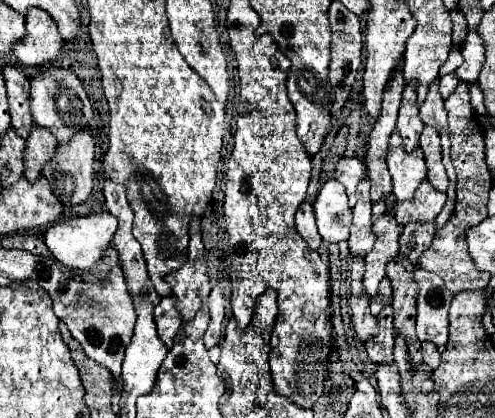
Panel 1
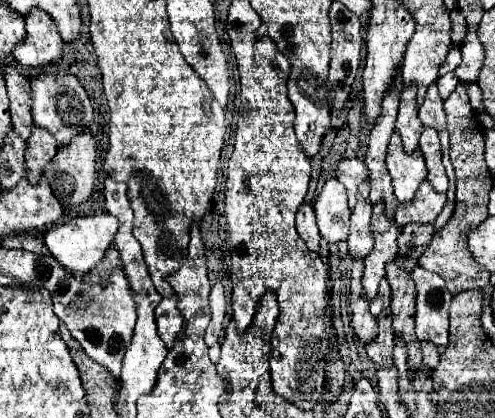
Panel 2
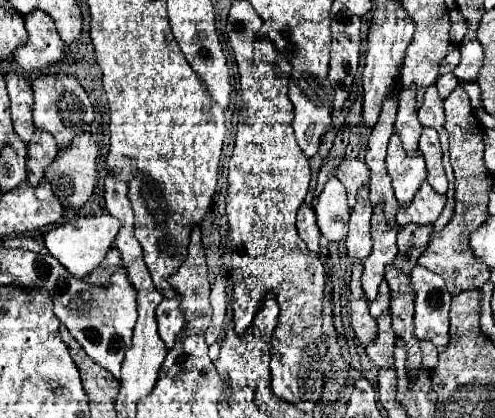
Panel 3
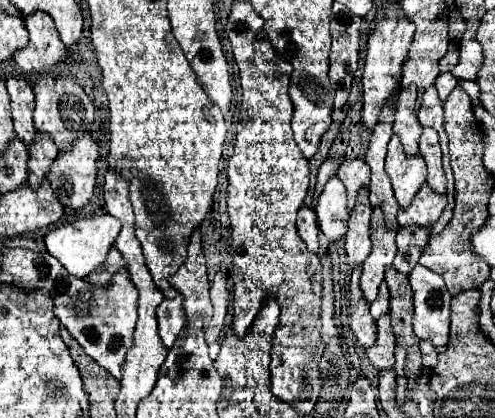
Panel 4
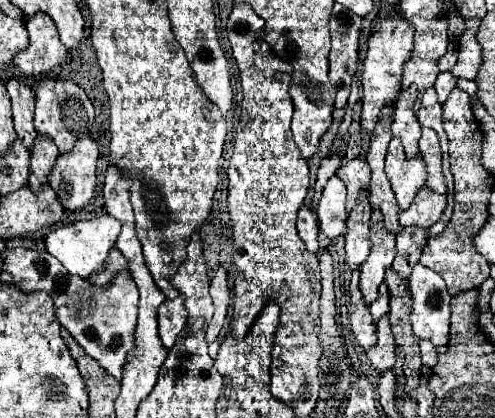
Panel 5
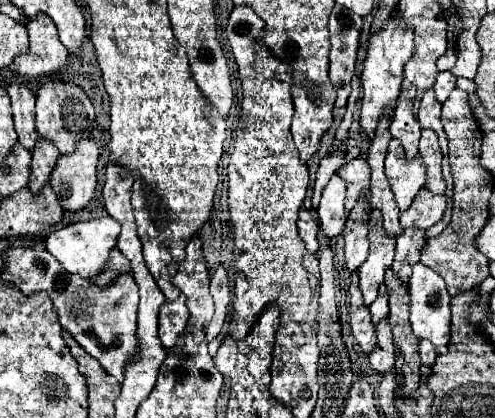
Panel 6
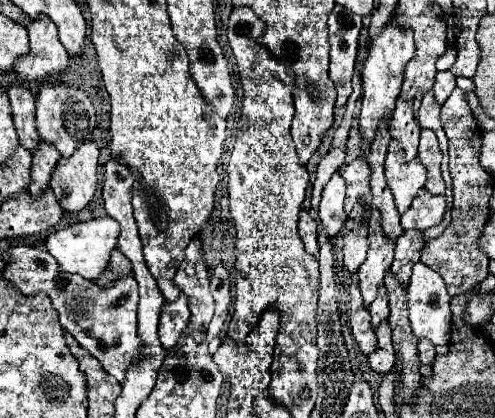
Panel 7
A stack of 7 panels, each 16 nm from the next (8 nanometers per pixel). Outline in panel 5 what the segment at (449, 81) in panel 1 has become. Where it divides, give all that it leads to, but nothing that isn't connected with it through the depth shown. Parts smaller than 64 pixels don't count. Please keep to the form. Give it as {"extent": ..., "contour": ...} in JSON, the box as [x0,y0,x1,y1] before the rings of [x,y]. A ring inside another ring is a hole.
{"extent":[434,72,456,102],"contour":[[[440,72],[440,74],[438,74],[438,78],[436,78],[434,88],[436,88],[438,100],[440,100],[440,102],[446,102],[448,94],[456,88],[456,78],[454,78],[450,72]]]}

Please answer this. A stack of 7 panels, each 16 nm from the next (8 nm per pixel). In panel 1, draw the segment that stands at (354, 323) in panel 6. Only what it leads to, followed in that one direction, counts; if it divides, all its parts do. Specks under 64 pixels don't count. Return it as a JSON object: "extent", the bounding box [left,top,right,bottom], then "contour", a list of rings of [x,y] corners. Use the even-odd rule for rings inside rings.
{"extent":[352,294,378,342],"contour":[[[362,294],[352,306],[352,326],[362,342],[368,342],[378,332],[378,322],[370,314],[370,298]]]}

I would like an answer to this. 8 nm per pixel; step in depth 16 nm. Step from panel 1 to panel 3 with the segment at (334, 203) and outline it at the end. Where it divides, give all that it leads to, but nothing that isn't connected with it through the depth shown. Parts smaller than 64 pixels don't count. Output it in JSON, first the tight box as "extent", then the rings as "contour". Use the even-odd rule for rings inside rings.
{"extent":[314,176,350,242],"contour":[[[332,176],[326,182],[314,206],[314,212],[316,212],[318,228],[326,240],[338,242],[346,238],[350,210],[346,204],[346,188],[336,176]]]}

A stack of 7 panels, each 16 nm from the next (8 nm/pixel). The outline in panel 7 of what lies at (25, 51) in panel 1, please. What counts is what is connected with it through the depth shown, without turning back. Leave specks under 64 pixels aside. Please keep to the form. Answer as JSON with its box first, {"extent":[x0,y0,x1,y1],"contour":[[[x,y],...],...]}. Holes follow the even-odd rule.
{"extent":[16,16,68,82],"contour":[[[40,16],[28,26],[30,54],[16,62],[16,76],[24,82],[52,80],[68,68],[68,52],[58,40],[58,30],[48,16]]]}

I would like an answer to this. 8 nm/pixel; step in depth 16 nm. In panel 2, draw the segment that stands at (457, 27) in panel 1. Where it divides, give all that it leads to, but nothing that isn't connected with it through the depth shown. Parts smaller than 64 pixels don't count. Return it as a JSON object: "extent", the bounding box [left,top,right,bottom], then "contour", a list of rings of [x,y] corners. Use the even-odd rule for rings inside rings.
{"extent":[450,10,468,44],"contour":[[[452,10],[450,18],[452,18],[452,38],[454,38],[454,44],[460,44],[464,40],[464,36],[466,36],[466,30],[468,30],[466,20],[460,14],[460,10]]]}

